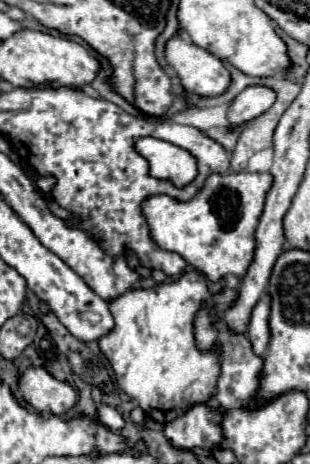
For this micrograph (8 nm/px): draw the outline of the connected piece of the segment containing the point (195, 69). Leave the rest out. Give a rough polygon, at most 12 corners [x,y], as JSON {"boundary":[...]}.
{"boundary":[[175,35],[165,59],[181,85],[221,95],[229,71],[215,55]]}

